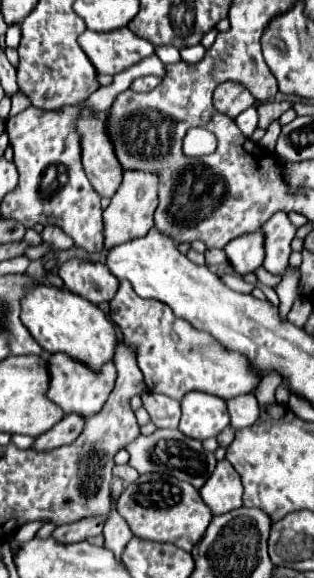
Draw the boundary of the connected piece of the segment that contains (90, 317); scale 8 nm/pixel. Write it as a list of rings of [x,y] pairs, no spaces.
[[[46,283],[32,289],[30,297],[22,301],[20,319],[42,349],[46,349],[48,353],[66,353],[92,371],[98,371],[104,363],[112,361],[116,345],[120,343],[114,323],[98,305],[84,301],[84,297],[78,297],[68,289],[58,289]]]

